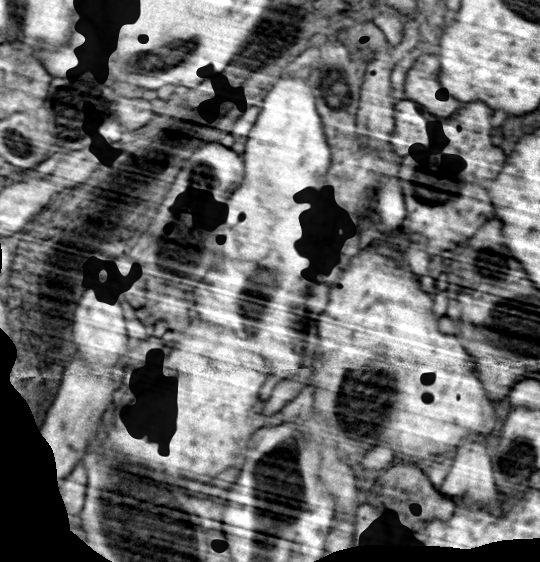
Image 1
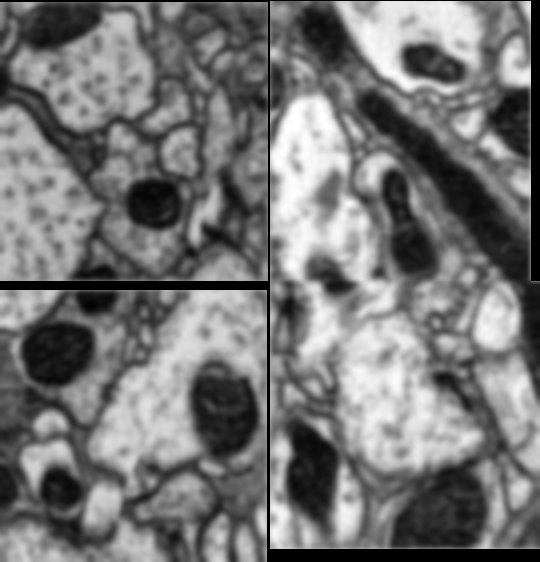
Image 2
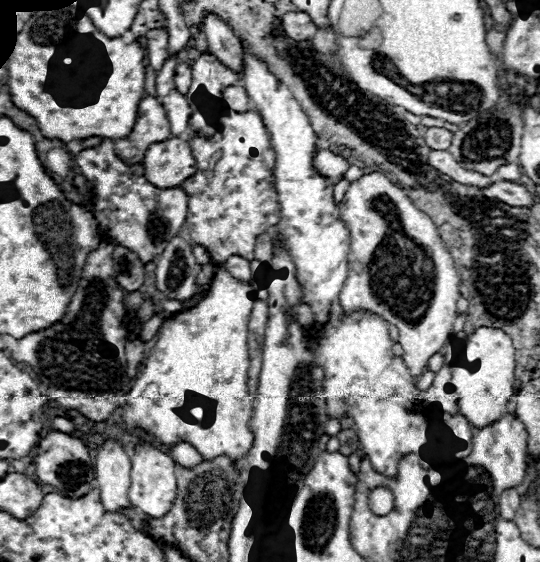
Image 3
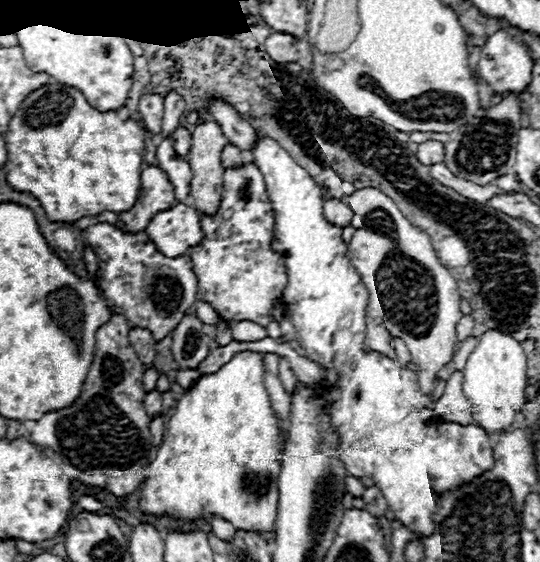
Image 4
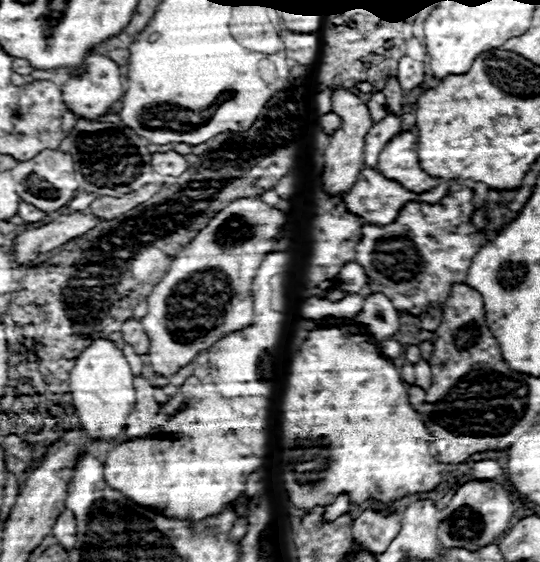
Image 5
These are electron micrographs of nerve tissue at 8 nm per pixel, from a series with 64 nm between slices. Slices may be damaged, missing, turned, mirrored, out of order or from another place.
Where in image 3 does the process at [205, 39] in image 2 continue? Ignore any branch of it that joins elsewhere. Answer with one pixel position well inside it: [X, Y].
[183, 78]

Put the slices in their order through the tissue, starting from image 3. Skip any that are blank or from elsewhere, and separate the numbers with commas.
3, 4, 5, 1, 2

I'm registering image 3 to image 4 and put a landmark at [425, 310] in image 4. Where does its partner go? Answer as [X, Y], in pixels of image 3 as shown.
[422, 294]

